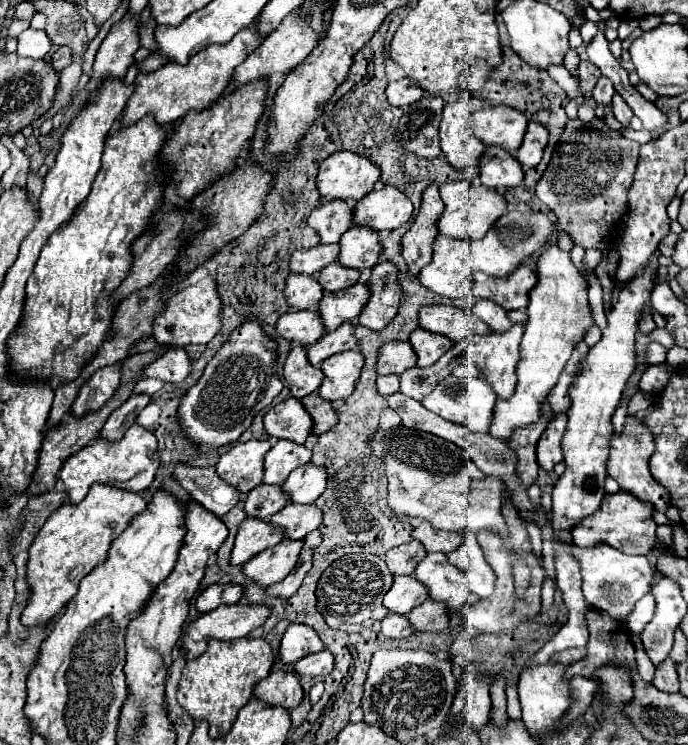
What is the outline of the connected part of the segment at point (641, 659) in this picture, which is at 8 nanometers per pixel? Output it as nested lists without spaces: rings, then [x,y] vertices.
[[[630,638],[630,642],[634,642],[634,650],[636,650],[636,666],[638,666],[638,674],[646,684],[652,684],[654,678],[654,670],[656,666],[650,662],[650,658],[646,656],[640,638]]]

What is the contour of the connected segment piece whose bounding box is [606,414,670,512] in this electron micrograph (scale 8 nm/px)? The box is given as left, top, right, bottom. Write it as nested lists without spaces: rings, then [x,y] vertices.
[[[628,414],[622,432],[620,434],[614,434],[612,440],[610,440],[610,458],[606,462],[606,470],[622,486],[622,490],[628,490],[630,494],[634,494],[640,500],[652,502],[656,506],[656,510],[662,510],[664,512],[670,506],[670,494],[668,494],[666,488],[662,488],[652,478],[652,474],[648,470],[648,462],[650,462],[652,452],[654,452],[652,430],[642,420],[638,420],[636,416]]]

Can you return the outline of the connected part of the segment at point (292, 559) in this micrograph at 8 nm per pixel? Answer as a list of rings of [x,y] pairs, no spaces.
[[[284,538],[280,544],[250,558],[250,562],[244,564],[244,574],[260,586],[270,586],[278,580],[284,580],[296,566],[302,546],[304,540],[290,542],[290,538]]]

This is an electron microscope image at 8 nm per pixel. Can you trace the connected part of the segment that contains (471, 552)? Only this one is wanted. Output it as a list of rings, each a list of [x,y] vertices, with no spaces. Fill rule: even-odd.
[[[464,532],[464,542],[462,546],[458,546],[456,550],[452,550],[448,554],[448,560],[458,566],[460,570],[464,570],[470,590],[476,592],[480,598],[488,598],[494,590],[494,572],[492,568],[486,564],[484,554],[476,542],[476,536],[470,532]]]

